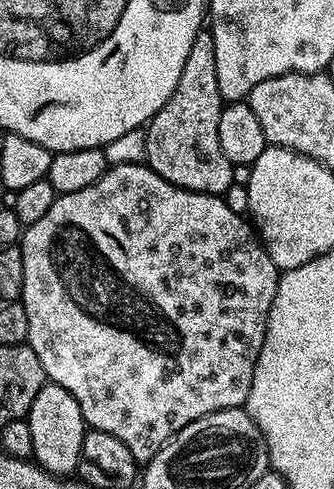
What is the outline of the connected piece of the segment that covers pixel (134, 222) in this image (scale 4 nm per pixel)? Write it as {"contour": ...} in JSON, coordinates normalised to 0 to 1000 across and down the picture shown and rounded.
{"contour":[[[425,333],[323,339],[317,354],[278,370],[278,378],[231,387],[231,395],[168,397],[159,421],[138,431],[135,444],[69,466],[54,503],[63,509],[63,534],[75,534],[63,618],[87,646],[78,708],[111,722],[132,769],[150,781],[183,787],[183,796],[207,796],[207,804],[219,804],[231,828],[243,828],[263,875],[350,894],[350,902],[365,902],[386,926],[398,926],[407,949],[437,951],[509,898],[524,896],[527,885],[554,877],[554,869],[626,845],[737,826],[841,556],[775,495],[760,462],[731,442],[698,436],[698,427],[686,427],[659,401],[560,391],[551,382],[494,370],[494,362]]]}

